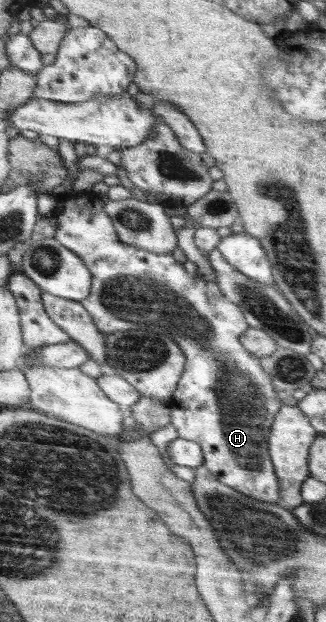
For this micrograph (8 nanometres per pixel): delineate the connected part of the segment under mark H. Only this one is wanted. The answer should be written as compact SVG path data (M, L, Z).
M92 191L77 196L71 192L63 196L58 200L52 217L57 220L55 241L78 254L92 274L89 296L80 304L92 317L100 332L108 335L134 327L149 328L157 334L171 338L185 355L184 371L170 402L170 423L177 429L178 437L196 442L202 449L204 465L219 482L261 502L279 504L279 483L267 440L275 415L283 403L277 397L271 377L262 369L260 359L247 352L240 342L241 335L250 326L244 321L244 314L239 307L223 296L216 282L205 281L198 275L189 274L172 254L155 254L121 242L113 228L111 217L103 212L101 197Z

